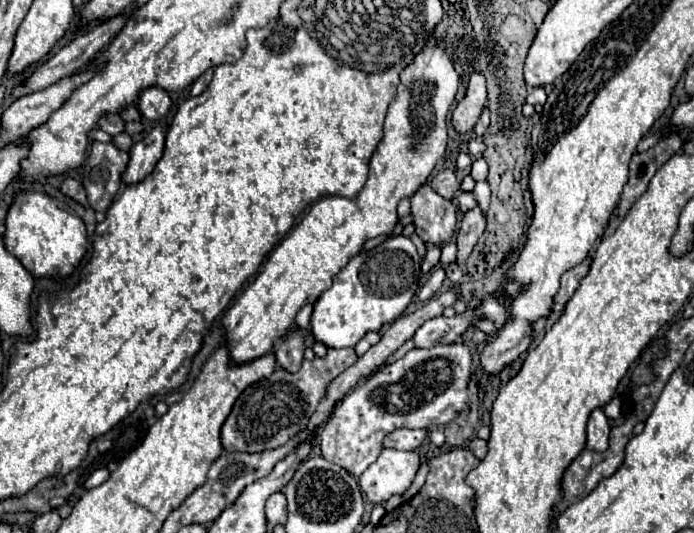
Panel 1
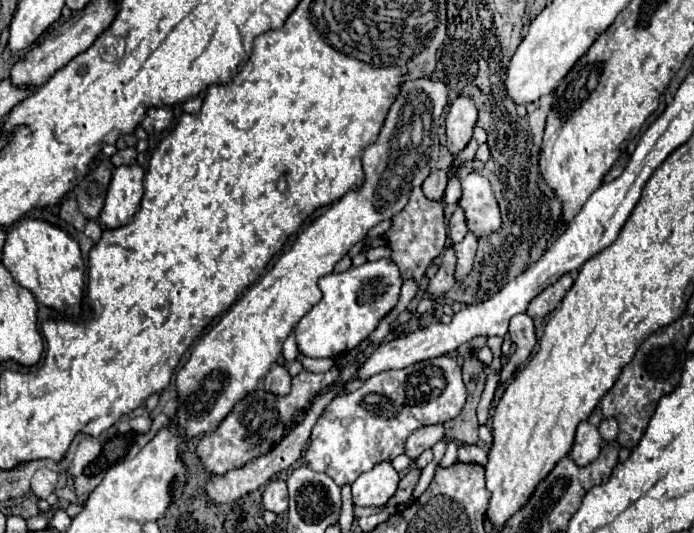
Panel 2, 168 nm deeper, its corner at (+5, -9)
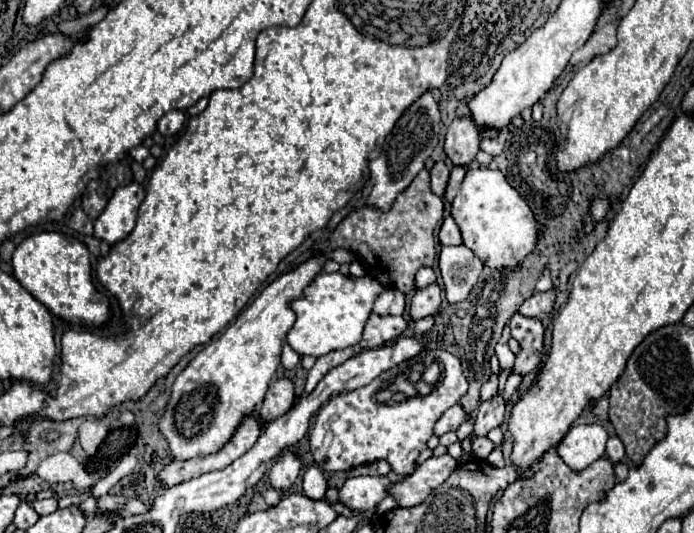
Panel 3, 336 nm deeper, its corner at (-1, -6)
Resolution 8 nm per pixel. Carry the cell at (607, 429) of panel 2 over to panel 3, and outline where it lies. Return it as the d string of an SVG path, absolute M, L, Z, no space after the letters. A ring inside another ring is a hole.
M616 435L608 439L608 443L606 443L606 453L608 453L608 457L610 457L612 463L622 461L622 457L624 457L624 445L622 445L622 441L620 441Z

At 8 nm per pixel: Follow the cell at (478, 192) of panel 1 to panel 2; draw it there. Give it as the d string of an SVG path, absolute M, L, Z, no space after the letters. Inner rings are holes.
M468 234L462 242L458 242L454 248L456 254L456 270L454 270L454 278L456 282L462 282L474 264L474 254L476 254L476 246L478 246L478 238L474 234Z

